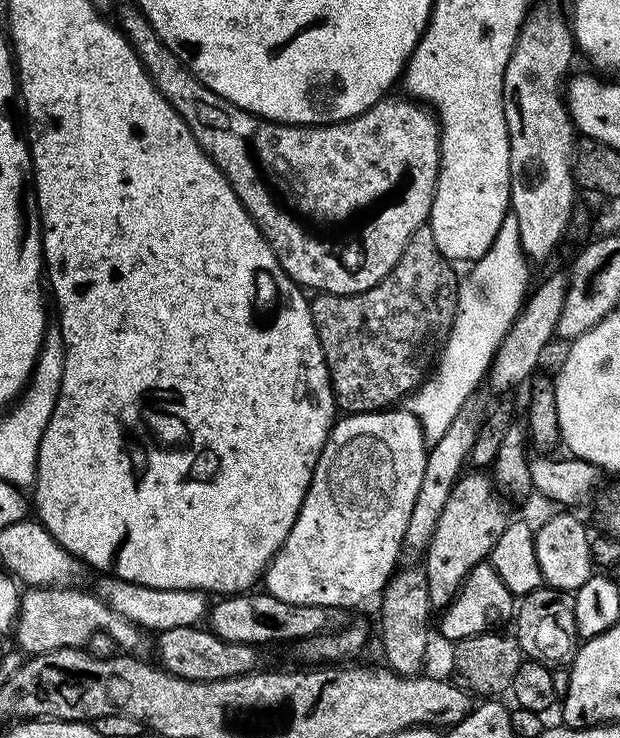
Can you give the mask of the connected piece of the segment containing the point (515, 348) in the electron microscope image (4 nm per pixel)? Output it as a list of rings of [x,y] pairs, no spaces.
[[[552,272],[540,285],[529,293],[524,307],[516,316],[516,320],[510,326],[500,349],[492,360],[486,384],[493,388],[496,394],[508,394],[511,388],[516,388],[520,383],[527,381],[537,371],[540,359],[548,348],[548,343],[556,336],[558,318],[562,318],[562,306],[566,302],[566,290],[568,289],[568,272]]]

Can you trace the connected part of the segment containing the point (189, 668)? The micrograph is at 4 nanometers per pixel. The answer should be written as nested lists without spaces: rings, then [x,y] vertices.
[[[174,626],[174,630],[159,633],[155,640],[157,656],[155,659],[158,661],[159,667],[178,678],[186,678],[187,680],[225,680],[235,676],[247,676],[257,671],[259,665],[256,663],[260,660],[261,649],[257,645],[231,644],[200,626]]]

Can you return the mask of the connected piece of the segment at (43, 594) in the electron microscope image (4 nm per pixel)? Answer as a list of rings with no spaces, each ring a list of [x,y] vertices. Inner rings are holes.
[[[80,586],[29,587],[21,595],[20,609],[16,615],[15,647],[25,654],[37,656],[59,648],[84,648],[90,637],[104,632],[114,638],[117,649],[136,650],[132,648],[138,647],[144,640],[142,629],[122,618],[122,614],[114,614],[114,610],[110,610],[110,606],[106,606],[99,596],[88,592],[83,592]]]

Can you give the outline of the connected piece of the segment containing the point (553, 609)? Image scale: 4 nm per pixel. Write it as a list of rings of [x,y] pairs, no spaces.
[[[541,586],[519,597],[514,608],[514,635],[525,657],[534,663],[554,668],[567,668],[580,649],[578,621],[574,616],[574,595],[562,589]]]

